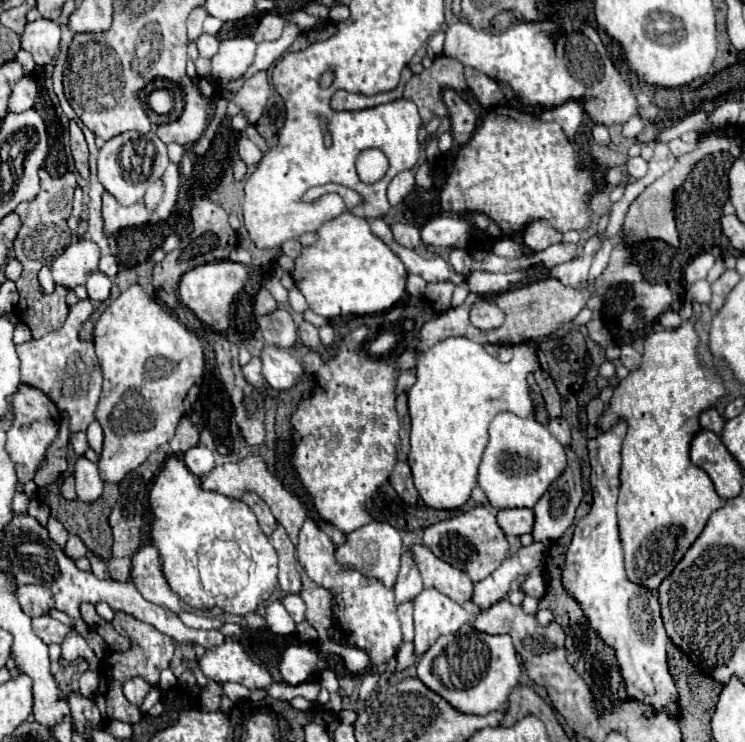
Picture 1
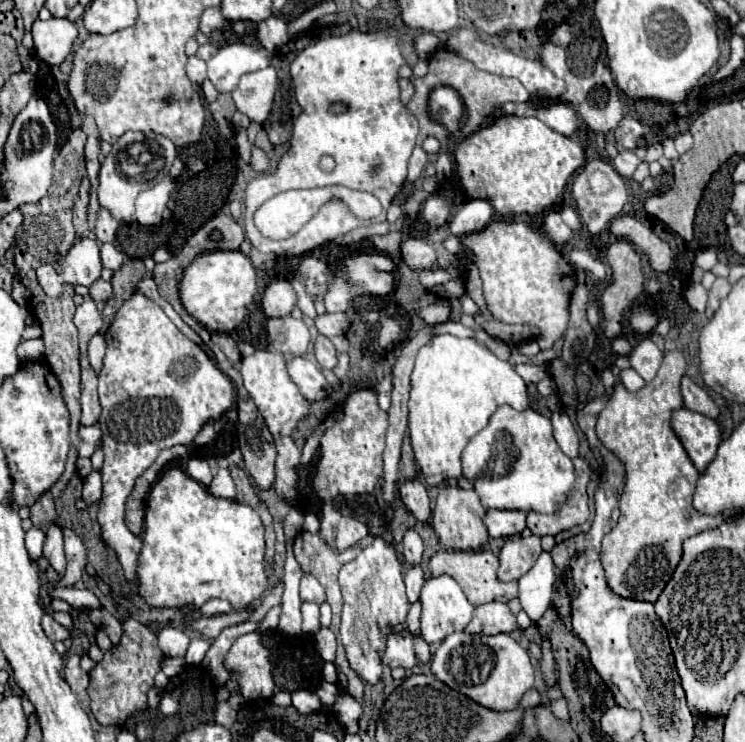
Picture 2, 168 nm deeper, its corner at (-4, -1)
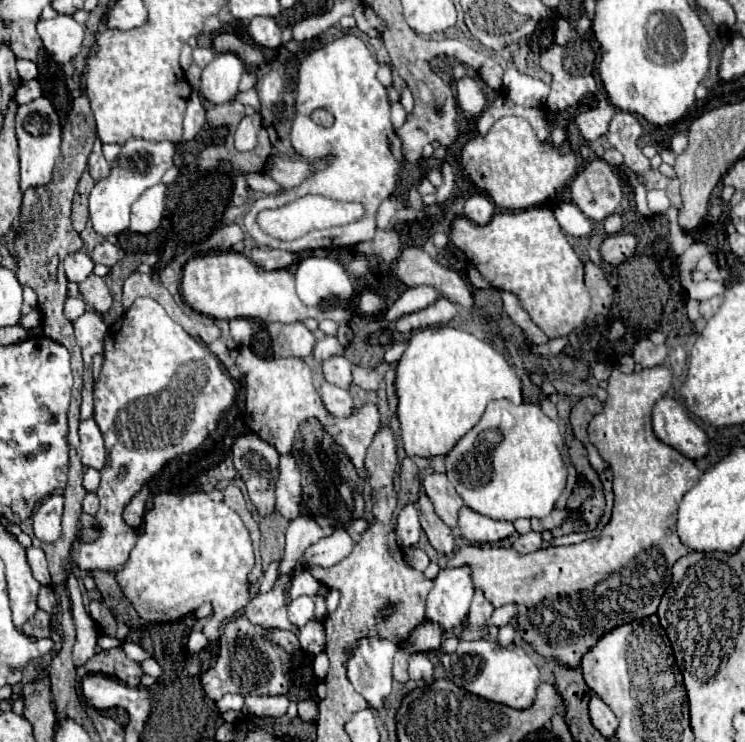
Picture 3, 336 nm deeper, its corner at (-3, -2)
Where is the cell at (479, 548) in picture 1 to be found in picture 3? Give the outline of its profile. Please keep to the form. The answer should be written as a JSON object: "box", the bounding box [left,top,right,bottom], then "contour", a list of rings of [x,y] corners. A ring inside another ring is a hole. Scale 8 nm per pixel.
{"box":[422,472,464,528],"contour":[[[432,472],[424,478],[422,482],[424,494],[430,498],[430,502],[434,504],[436,514],[452,528],[456,528],[456,520],[458,520],[458,508],[464,506],[462,498],[458,496],[458,492],[454,490],[454,486],[448,482],[448,478],[444,474]]]}

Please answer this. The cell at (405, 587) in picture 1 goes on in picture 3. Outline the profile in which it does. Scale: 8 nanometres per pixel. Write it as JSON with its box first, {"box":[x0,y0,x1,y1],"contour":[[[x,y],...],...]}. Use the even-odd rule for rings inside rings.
{"box":[396,502,420,548],"contour":[[[408,502],[398,514],[396,540],[402,548],[408,548],[418,542],[418,536],[420,536],[420,522],[418,522],[416,502]]]}

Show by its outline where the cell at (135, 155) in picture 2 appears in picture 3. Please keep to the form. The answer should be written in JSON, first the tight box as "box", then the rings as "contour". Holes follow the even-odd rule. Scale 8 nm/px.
{"box":[90,140,176,238],"contour":[[[128,140],[122,148],[122,154],[112,164],[112,174],[106,180],[96,182],[90,192],[90,222],[96,234],[108,238],[124,232],[130,226],[130,206],[136,202],[142,192],[160,182],[162,174],[172,168],[172,154],[176,146],[172,142],[150,144],[146,140]]]}

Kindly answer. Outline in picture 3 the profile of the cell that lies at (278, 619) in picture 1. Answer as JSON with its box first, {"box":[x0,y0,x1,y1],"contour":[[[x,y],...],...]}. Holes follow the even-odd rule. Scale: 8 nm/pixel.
{"box":[288,596,314,626],"contour":[[[300,596],[300,598],[294,598],[290,604],[288,604],[288,618],[292,624],[296,626],[304,626],[308,620],[314,618],[314,602],[312,598],[308,596]]]}

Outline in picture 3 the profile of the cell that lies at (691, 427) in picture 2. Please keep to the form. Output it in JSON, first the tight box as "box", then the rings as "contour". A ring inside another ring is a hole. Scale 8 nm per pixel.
{"box":[652,396,708,458],"contour":[[[664,396],[656,400],[652,408],[652,428],[658,440],[672,446],[686,458],[702,458],[708,452],[704,430],[690,420],[686,408],[674,398]]]}

